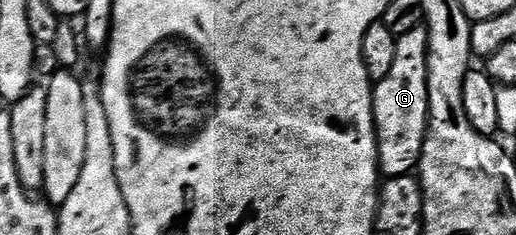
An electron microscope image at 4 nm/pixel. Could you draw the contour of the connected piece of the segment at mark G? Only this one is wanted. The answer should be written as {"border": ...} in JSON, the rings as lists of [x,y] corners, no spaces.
{"border":[[[422,27],[408,31],[403,37],[398,38],[392,71],[377,78],[374,85],[374,130],[378,136],[378,163],[383,178],[413,174],[422,160],[426,129],[430,125],[429,54],[429,32]]]}

